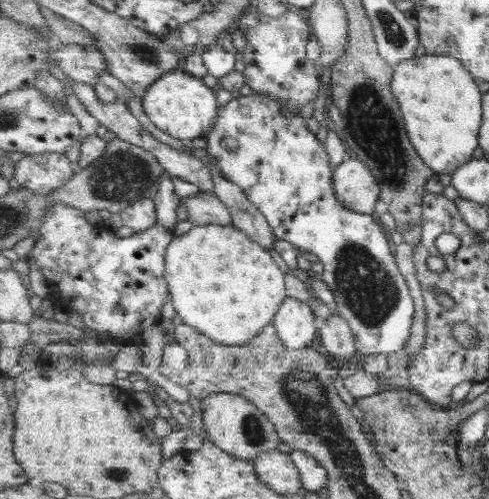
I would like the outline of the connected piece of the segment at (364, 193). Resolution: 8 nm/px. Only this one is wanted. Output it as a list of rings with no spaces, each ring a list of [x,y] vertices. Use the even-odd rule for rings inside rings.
[[[352,156],[346,159],[334,168],[333,184],[342,205],[358,213],[374,214],[381,200],[381,184],[365,162]]]

